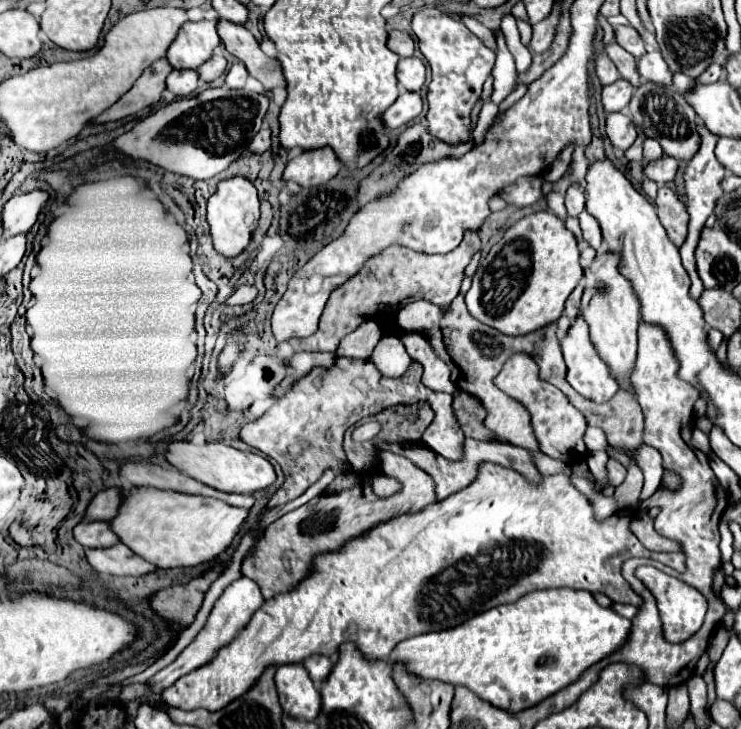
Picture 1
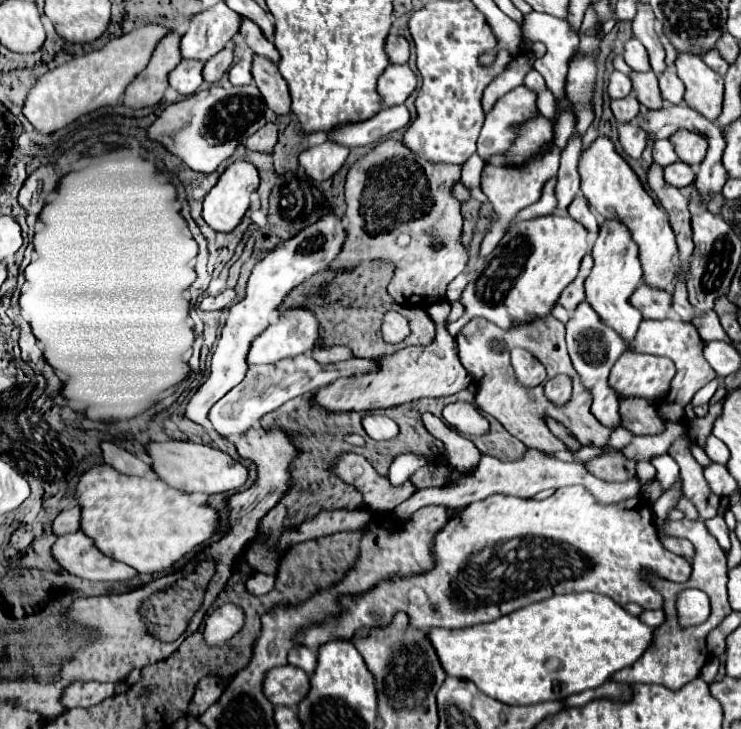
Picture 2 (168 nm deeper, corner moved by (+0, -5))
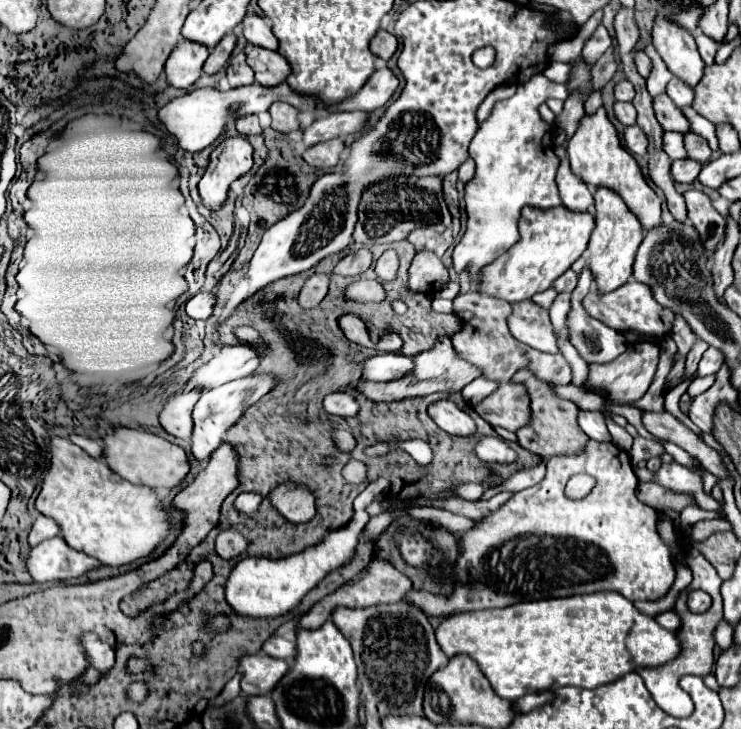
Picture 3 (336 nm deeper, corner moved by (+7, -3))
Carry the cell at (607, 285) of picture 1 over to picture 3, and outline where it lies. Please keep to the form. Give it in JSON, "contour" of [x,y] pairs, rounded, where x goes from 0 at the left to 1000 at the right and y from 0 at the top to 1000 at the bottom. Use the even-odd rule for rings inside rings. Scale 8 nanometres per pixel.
{"contour":[[[807,257],[802,265],[802,284],[804,284],[804,311],[794,336],[796,347],[796,369],[802,374],[802,388],[810,402],[829,399],[831,394],[842,391],[853,377],[853,358],[861,336],[869,325],[869,311],[861,298],[848,287],[842,273],[818,257]]]}

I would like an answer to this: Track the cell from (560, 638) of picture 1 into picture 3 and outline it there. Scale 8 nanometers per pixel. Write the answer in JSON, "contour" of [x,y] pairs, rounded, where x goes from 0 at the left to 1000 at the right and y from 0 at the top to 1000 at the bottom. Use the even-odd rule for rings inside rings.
{"contour":[[[831,811],[775,816],[758,822],[731,822],[696,827],[677,835],[650,835],[615,841],[594,855],[588,877],[599,896],[632,896],[648,912],[650,923],[661,931],[667,948],[686,962],[696,962],[710,951],[742,948],[748,942],[788,942],[804,945],[821,940],[861,915],[891,915],[912,904],[918,896],[918,877],[912,868],[893,863],[877,844],[864,841],[856,827]]]}

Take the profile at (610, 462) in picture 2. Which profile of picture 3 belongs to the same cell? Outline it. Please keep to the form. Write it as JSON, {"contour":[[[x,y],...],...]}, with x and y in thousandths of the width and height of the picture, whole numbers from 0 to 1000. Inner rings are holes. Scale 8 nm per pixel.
{"contour":[[[794,605],[791,619],[780,627],[745,627],[737,635],[737,654],[726,665],[694,676],[669,704],[650,712],[623,737],[623,761],[615,772],[615,789],[623,802],[615,802],[607,819],[556,808],[548,822],[570,833],[578,844],[588,846],[804,811],[834,811],[850,824],[885,824],[899,816],[910,800],[912,764],[918,761],[918,770],[926,772],[926,745],[915,748],[912,761],[907,759],[907,750],[899,748],[888,734],[888,701],[861,687],[858,665],[861,657],[853,646],[848,621],[834,616],[829,608]],[[777,649],[794,649],[807,660],[799,676],[783,687],[767,684],[761,679],[764,660]]]}

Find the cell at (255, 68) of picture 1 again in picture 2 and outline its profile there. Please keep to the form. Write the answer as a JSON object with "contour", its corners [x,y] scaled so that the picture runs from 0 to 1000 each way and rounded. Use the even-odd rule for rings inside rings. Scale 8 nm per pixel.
{"contour":[[[358,78],[341,81],[341,111],[344,111],[347,122],[352,125],[363,150],[368,150],[371,155],[379,155],[379,158],[393,152],[390,119],[387,119],[387,111],[382,108],[382,103],[377,100],[374,86],[368,86]]]}

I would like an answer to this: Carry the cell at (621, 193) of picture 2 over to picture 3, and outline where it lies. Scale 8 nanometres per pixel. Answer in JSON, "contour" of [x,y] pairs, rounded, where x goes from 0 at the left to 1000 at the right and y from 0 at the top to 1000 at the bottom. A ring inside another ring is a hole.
{"contour":[[[810,147],[799,158],[791,155],[783,163],[777,182],[769,188],[769,193],[764,199],[764,210],[769,215],[772,235],[777,240],[783,240],[796,259],[804,259],[807,254],[818,254],[821,259],[829,259],[831,265],[837,265],[837,270],[845,276],[845,281],[850,281],[850,287],[856,287],[856,292],[861,292],[861,300],[866,303],[872,317],[880,314],[883,309],[893,306],[893,300],[891,300],[893,276],[880,262],[880,257],[872,251],[858,218],[837,196],[834,180],[826,171],[826,166],[821,163],[815,147]]]}

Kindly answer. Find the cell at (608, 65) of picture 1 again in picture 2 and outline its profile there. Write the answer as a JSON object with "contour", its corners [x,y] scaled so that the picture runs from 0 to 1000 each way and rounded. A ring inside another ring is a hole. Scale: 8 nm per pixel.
{"contour":[[[827,97],[822,103],[822,119],[819,119],[825,136],[833,136],[833,133],[843,133],[852,128],[852,111],[846,103],[835,100],[835,97]]]}

